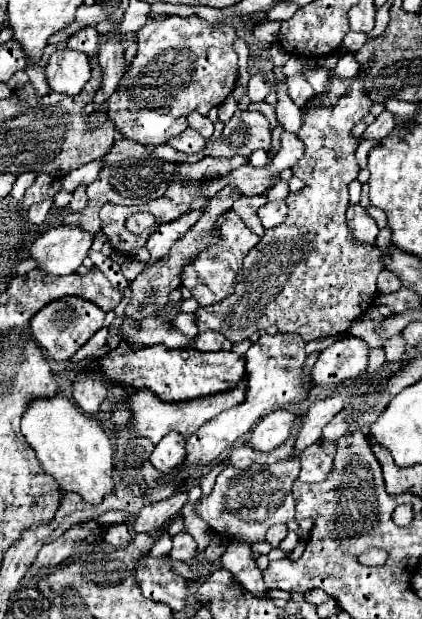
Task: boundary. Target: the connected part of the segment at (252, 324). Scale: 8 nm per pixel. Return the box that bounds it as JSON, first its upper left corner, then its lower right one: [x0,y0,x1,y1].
[197,67,383,343]

